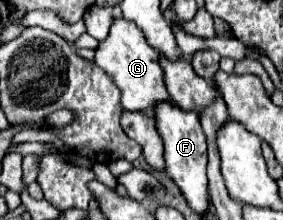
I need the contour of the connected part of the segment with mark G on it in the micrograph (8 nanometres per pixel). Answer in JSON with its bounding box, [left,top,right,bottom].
[94,18,168,112]

